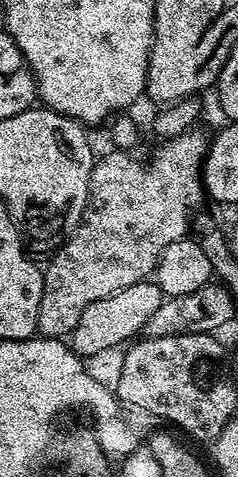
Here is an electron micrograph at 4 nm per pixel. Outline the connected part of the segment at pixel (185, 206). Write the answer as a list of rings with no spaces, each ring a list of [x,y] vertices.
[[[196,128],[186,130],[181,136],[160,141],[159,147],[151,154],[148,162],[142,162],[139,158],[134,158],[134,153],[111,148],[107,155],[100,157],[94,168],[91,169],[91,183],[89,184],[89,196],[87,197],[87,207],[77,224],[77,228],[67,237],[67,241],[50,255],[51,263],[45,266],[43,270],[43,291],[41,292],[41,312],[39,313],[38,333],[45,338],[66,339],[77,328],[77,320],[81,320],[81,312],[93,304],[93,300],[105,300],[105,296],[113,296],[113,292],[121,292],[121,288],[129,288],[129,284],[137,284],[150,279],[155,272],[155,265],[159,263],[161,252],[173,240],[181,240],[188,237],[189,231],[193,226],[193,219],[196,217],[198,208],[202,202],[205,202],[205,191],[203,189],[203,162],[207,159],[207,148],[209,145],[208,135],[202,134],[202,129]]]

